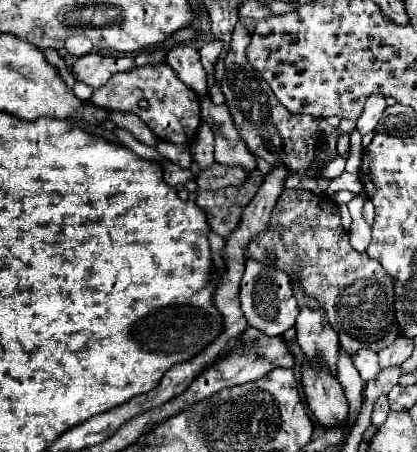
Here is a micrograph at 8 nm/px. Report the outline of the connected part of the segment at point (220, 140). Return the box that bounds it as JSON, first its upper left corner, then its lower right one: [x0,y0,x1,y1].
[200,94,258,176]

